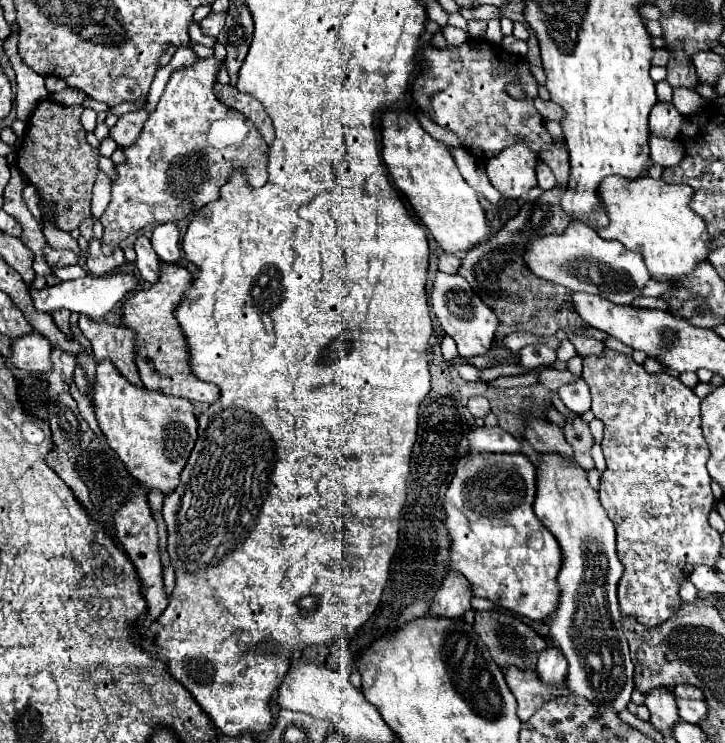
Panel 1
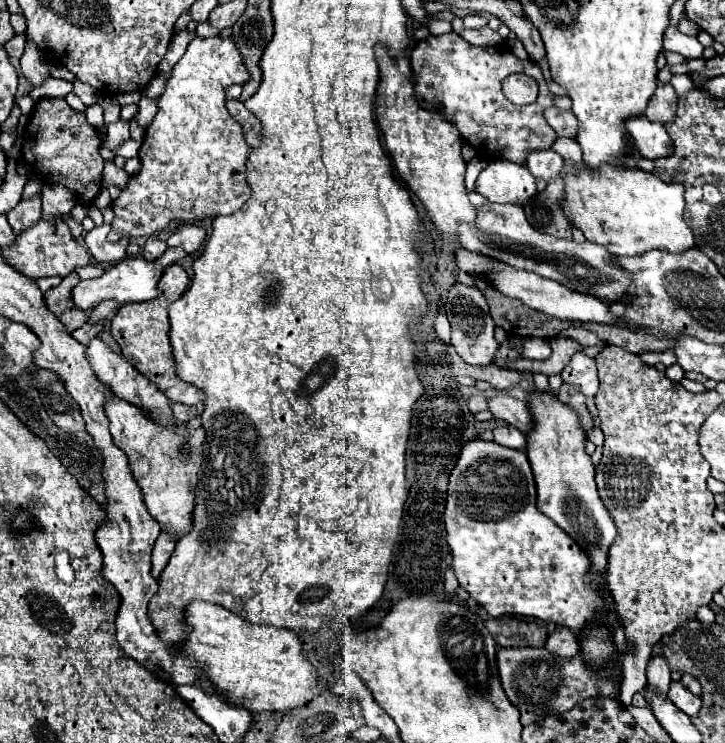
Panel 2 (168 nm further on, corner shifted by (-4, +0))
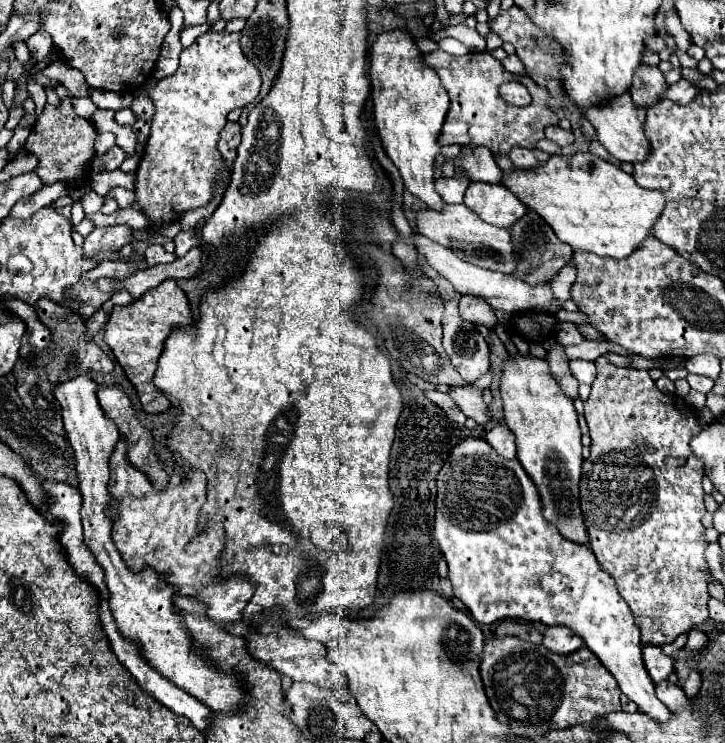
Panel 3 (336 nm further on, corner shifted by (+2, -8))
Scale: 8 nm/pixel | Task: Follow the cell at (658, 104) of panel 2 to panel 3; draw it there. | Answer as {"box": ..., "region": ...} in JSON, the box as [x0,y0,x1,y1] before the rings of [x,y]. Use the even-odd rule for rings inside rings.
{"box":[629,66,665,106],"region":[[[645,66],[637,68],[633,74],[633,84],[629,88],[629,94],[637,106],[651,106],[661,98],[661,92],[665,90],[665,78],[657,66]]]}

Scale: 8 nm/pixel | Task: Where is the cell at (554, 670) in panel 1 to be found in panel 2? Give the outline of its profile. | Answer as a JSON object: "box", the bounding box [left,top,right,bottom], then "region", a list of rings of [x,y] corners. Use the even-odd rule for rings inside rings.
{"box":[545,630,579,658],"region":[[[555,630],[549,634],[545,648],[559,658],[573,658],[579,652],[577,638],[569,630]]]}

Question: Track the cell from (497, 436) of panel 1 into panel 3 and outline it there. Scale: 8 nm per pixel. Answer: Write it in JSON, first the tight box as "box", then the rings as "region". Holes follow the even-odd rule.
{"box":[485,424,517,460],"region":[[[499,424],[499,426],[491,428],[491,430],[487,432],[485,440],[487,440],[487,442],[489,442],[501,456],[505,456],[505,458],[509,458],[509,460],[517,456],[515,436],[513,436],[513,432],[511,432],[507,426]]]}

